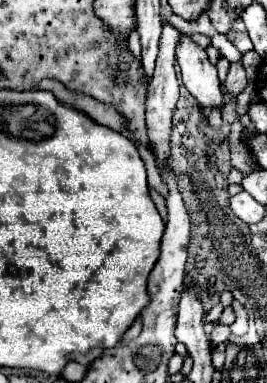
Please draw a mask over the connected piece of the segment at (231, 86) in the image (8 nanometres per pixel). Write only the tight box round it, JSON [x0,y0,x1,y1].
[225,64,249,98]

